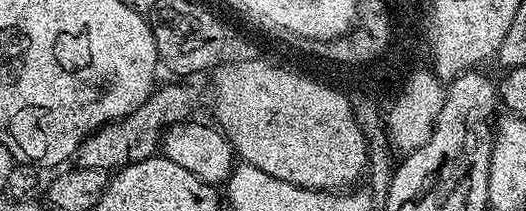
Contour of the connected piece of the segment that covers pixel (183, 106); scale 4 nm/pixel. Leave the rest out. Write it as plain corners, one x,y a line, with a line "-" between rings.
173,83
177,84
165,84
162,88
160,85
153,95
144,100
131,114
127,114
122,120
115,120
111,124
96,128
93,135
86,137
75,155
80,167
120,170
126,164
143,162
147,158
158,155
161,137
164,136
165,131
180,120
188,120
194,115
193,92
185,85
188,83

